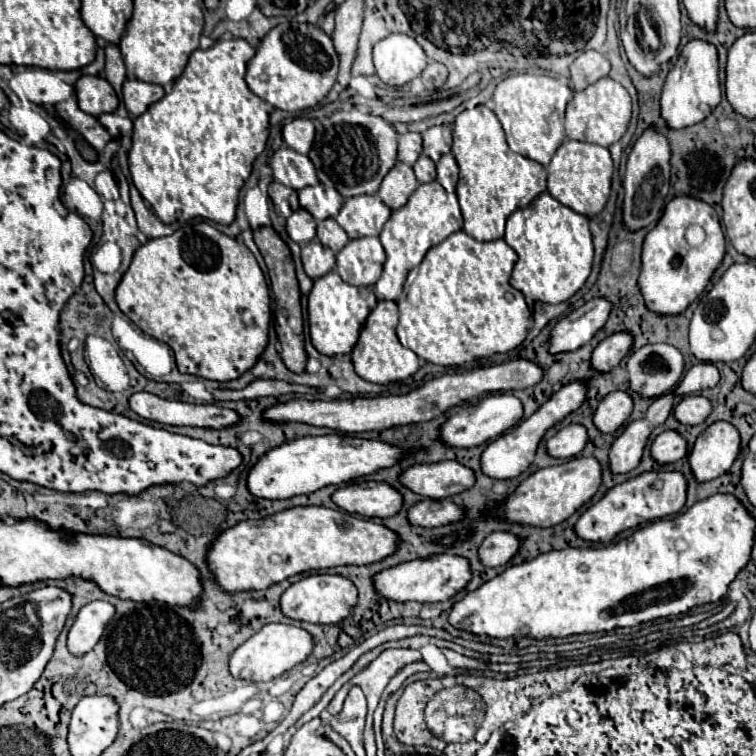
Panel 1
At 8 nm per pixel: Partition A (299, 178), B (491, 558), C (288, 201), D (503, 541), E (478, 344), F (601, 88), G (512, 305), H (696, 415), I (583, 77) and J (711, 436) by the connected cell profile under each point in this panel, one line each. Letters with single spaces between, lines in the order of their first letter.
A
B D
C
E G
F
H
I
J

